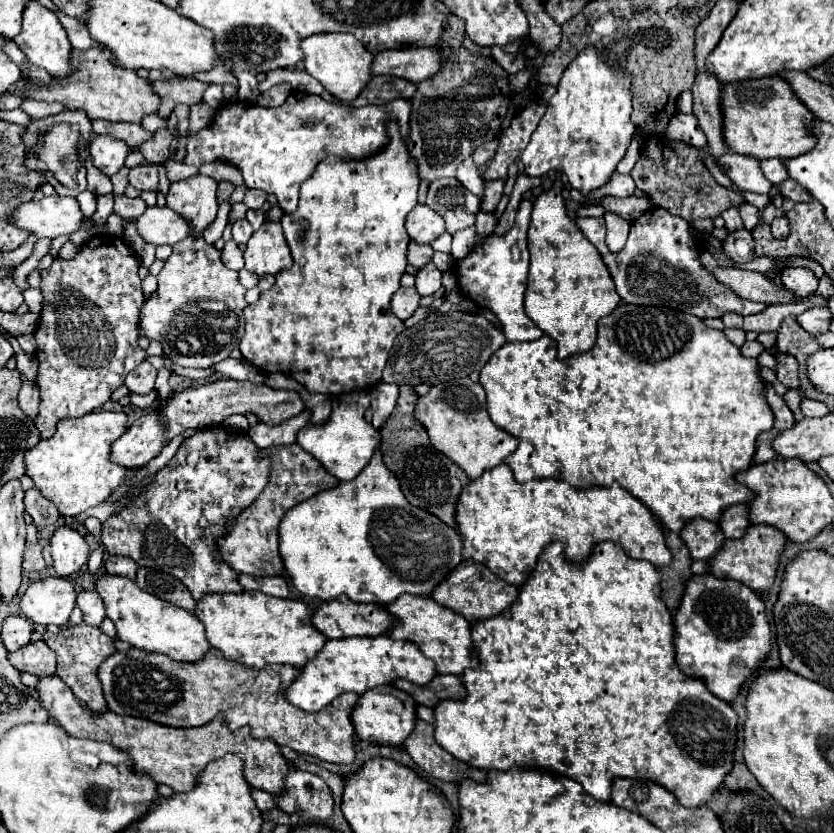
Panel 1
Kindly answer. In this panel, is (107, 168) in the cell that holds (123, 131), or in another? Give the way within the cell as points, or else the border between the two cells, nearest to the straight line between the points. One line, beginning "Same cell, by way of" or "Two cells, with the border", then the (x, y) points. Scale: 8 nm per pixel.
Two cells, with the border (92, 136), (112, 135), (114, 138), (117, 138), (118, 140), (122, 140), (122, 142), (125, 142), (126, 146), (128, 146), (129, 149)

